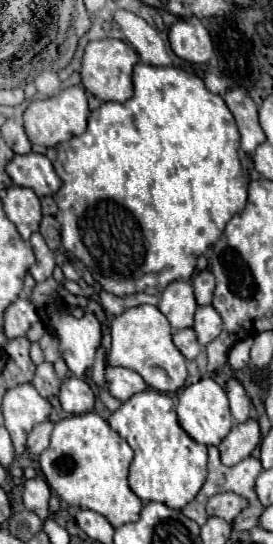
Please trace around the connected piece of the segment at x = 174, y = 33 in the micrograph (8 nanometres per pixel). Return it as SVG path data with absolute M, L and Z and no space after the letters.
M198 17L188 21L178 21L170 27L172 51L190 63L208 63L212 57L212 39L208 29Z

